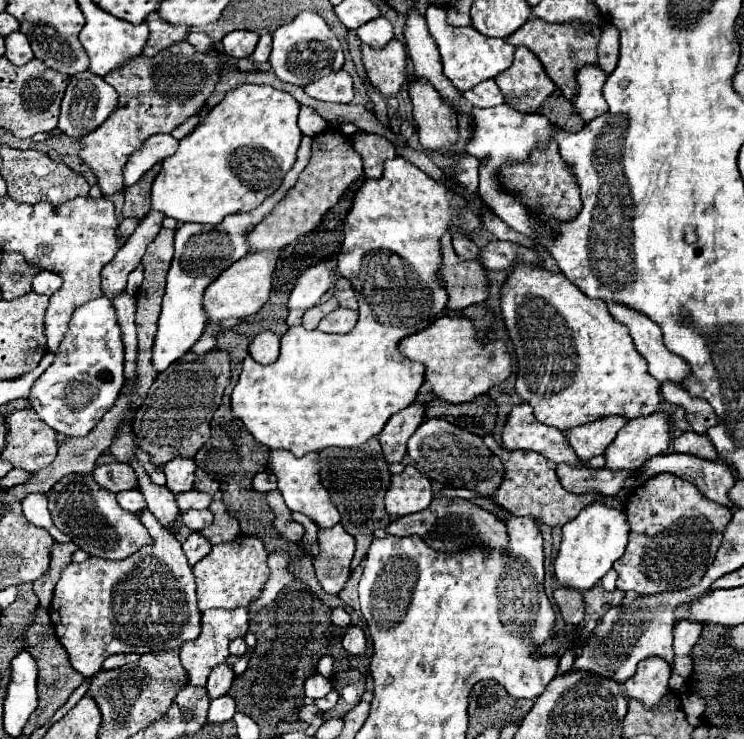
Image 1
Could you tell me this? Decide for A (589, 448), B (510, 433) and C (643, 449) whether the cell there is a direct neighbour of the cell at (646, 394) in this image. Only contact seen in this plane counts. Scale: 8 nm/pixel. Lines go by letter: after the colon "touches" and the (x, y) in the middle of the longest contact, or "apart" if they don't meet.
A: touches (597, 420)
B: touches (540, 421)
C: touches (643, 415)

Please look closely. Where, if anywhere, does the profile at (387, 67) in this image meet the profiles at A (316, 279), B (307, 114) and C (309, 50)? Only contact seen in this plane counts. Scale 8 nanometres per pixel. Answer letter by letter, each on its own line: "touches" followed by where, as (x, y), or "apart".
A: apart
B: apart
C: apart

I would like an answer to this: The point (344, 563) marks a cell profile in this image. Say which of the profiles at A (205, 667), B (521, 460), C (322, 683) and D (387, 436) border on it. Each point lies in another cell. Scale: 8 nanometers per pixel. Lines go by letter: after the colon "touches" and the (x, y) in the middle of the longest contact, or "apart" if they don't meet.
A: apart
B: apart
C: apart
D: apart

